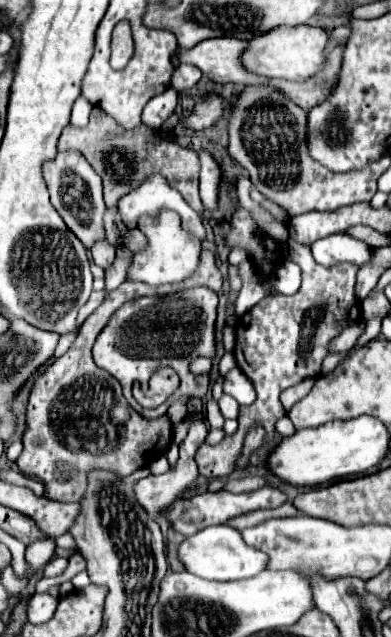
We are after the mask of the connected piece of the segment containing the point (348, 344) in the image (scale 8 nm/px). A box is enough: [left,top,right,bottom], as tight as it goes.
[330,320,364,352]

